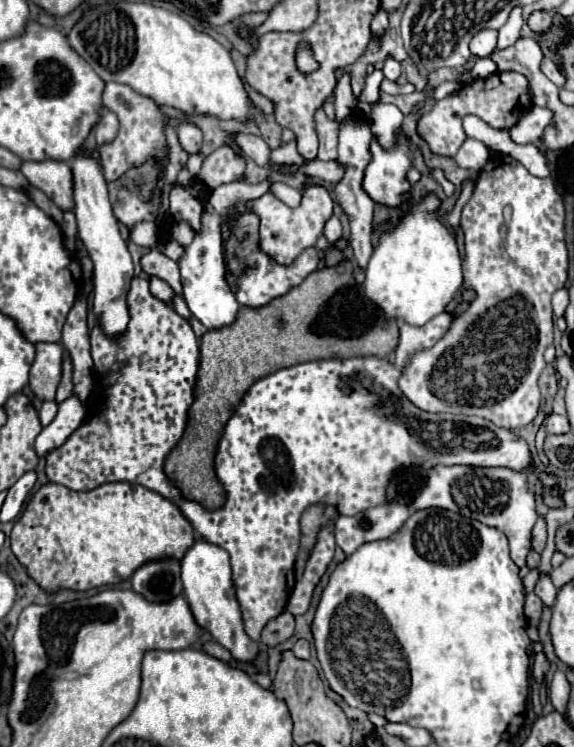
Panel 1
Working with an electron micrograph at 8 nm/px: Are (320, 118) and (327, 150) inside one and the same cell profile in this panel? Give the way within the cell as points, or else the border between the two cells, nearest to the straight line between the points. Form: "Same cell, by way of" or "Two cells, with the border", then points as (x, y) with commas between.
Same cell, by way of (328, 146)

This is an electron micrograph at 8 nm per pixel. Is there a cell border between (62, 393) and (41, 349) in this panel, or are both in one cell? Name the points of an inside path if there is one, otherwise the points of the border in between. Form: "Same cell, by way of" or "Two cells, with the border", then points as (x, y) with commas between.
Two cells, with the border (54, 401), (59, 382), (62, 378), (62, 357), (64, 356), (65, 350)

